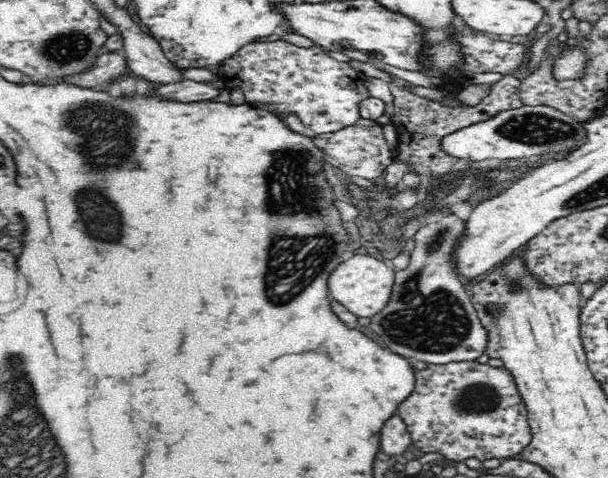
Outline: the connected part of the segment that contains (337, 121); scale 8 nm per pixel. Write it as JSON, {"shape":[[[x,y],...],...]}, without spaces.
{"shape":[[[283,38],[253,41],[209,69],[224,82],[225,87],[237,83],[245,95],[245,102],[255,106],[265,104],[263,108],[283,118],[290,112],[295,113],[311,135],[337,132],[355,124],[361,117],[361,101],[370,97],[365,86],[369,78],[355,71],[348,62],[335,60],[315,44],[303,48],[289,44]]]}

